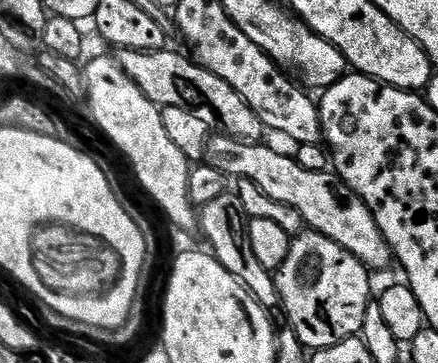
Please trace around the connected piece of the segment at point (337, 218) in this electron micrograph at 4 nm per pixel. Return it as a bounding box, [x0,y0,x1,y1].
[204,133,392,269]

